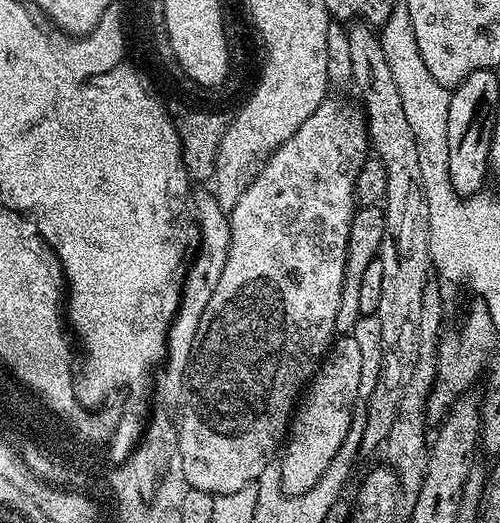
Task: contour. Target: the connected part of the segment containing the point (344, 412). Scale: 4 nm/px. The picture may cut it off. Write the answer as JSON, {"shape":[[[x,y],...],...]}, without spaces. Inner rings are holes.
{"shape":[[[351,335],[339,336],[313,374],[290,423],[282,453],[282,469],[278,472],[280,487],[289,496],[304,494],[314,487],[338,453],[352,422],[352,407],[357,399],[361,371],[362,355],[358,341]]]}

